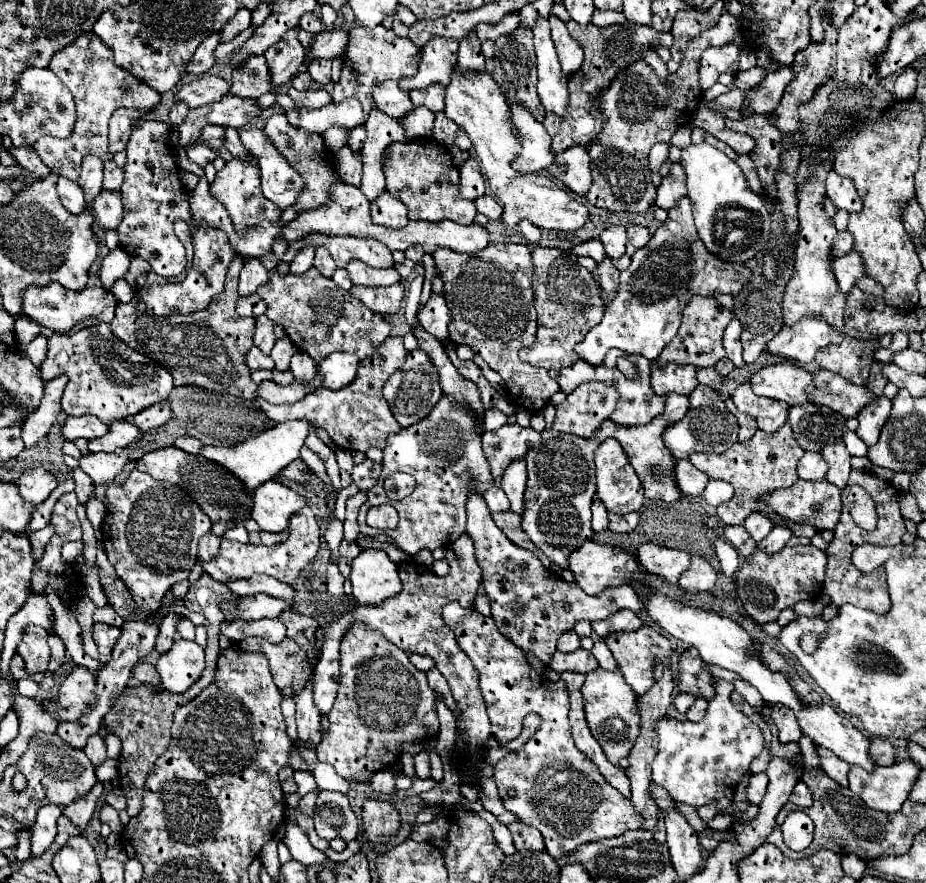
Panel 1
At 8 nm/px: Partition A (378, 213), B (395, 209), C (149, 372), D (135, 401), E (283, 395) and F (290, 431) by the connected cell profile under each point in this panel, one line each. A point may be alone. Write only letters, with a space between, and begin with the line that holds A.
A B
C D
E
F

